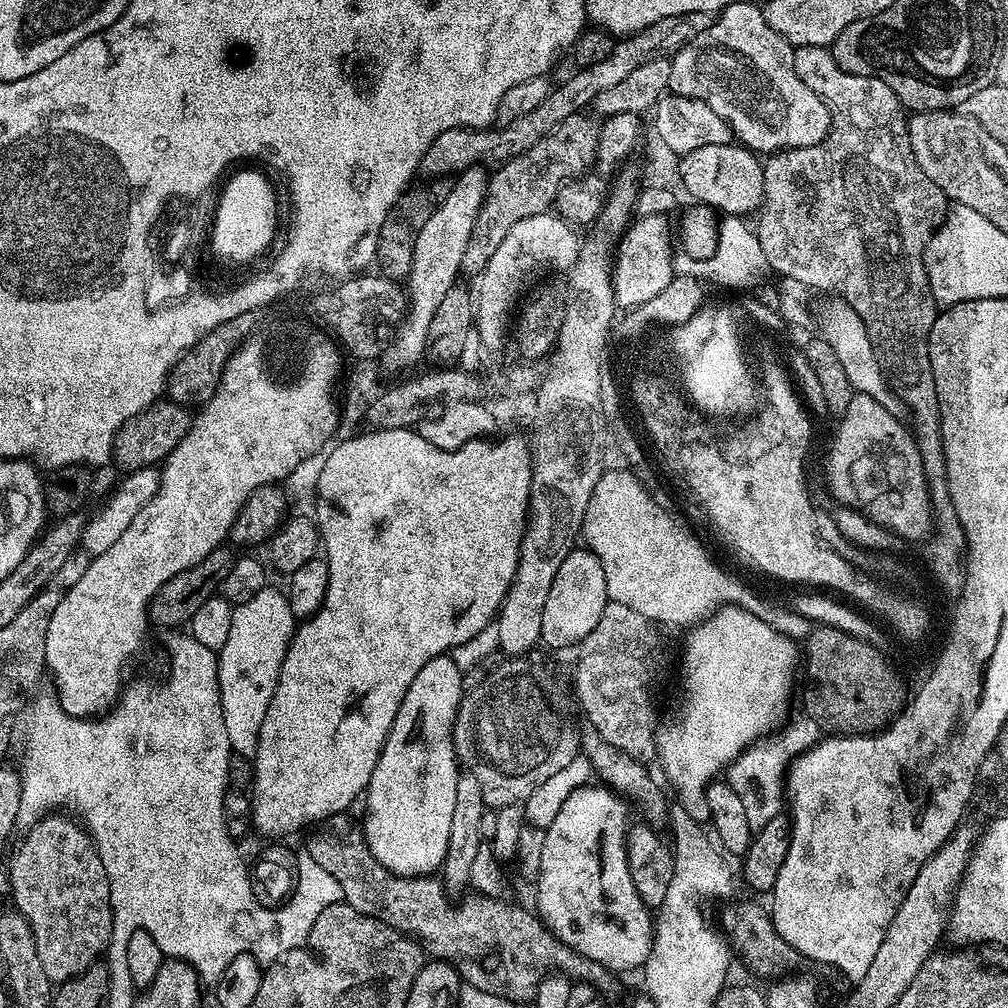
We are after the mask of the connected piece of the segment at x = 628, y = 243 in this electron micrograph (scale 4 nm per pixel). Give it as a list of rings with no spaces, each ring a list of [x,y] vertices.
[[[665,215],[641,216],[619,237],[620,249],[617,252],[615,249],[612,264],[612,289],[616,303],[621,309],[635,309],[650,302],[650,298],[657,296],[675,279],[674,250],[667,221],[669,219]]]

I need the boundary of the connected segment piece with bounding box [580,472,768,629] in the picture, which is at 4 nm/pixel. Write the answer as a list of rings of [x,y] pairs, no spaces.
[[[612,472],[612,475],[601,480],[600,486],[594,489],[587,504],[580,536],[583,543],[602,562],[609,601],[620,600],[622,606],[636,608],[638,614],[657,625],[673,624],[676,628],[687,629],[693,622],[709,615],[717,606],[745,608],[755,616],[764,616],[768,612],[765,603],[753,599],[748,591],[744,591],[732,580],[725,579],[716,567],[709,564],[701,548],[689,539],[685,531],[673,524],[672,520],[662,517],[659,509],[640,491],[639,485],[630,476]]]

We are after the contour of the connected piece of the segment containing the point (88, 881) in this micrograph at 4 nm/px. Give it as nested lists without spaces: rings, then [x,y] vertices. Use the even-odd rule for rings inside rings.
[[[49,814],[40,817],[36,825],[23,833],[24,841],[11,853],[12,896],[16,899],[15,911],[28,920],[34,934],[38,958],[54,982],[72,980],[107,953],[112,939],[112,903],[110,882],[102,866],[96,844],[79,819],[68,814]]]

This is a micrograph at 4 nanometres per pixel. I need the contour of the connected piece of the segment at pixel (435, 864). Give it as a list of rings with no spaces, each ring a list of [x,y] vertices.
[[[448,654],[435,656],[430,659],[429,662],[426,662],[426,664],[422,666],[422,669],[418,670],[417,677],[415,677],[410,684],[409,690],[406,690],[406,695],[398,708],[398,714],[395,715],[390,734],[387,735],[387,740],[384,743],[379,760],[375,764],[374,772],[371,775],[371,781],[365,791],[364,803],[366,802],[366,818],[362,820],[362,827],[368,849],[370,849],[375,858],[378,859],[378,862],[386,866],[386,868],[396,876],[433,875],[438,869],[443,867],[446,850],[449,848],[451,815],[454,814],[455,805],[455,787],[457,786],[457,778],[460,775],[460,764],[456,759],[456,751],[453,750],[452,742],[453,723],[456,720],[457,710],[460,708],[460,700],[464,693],[464,685],[462,686],[464,674],[462,676],[460,671],[462,671],[461,665]]]

